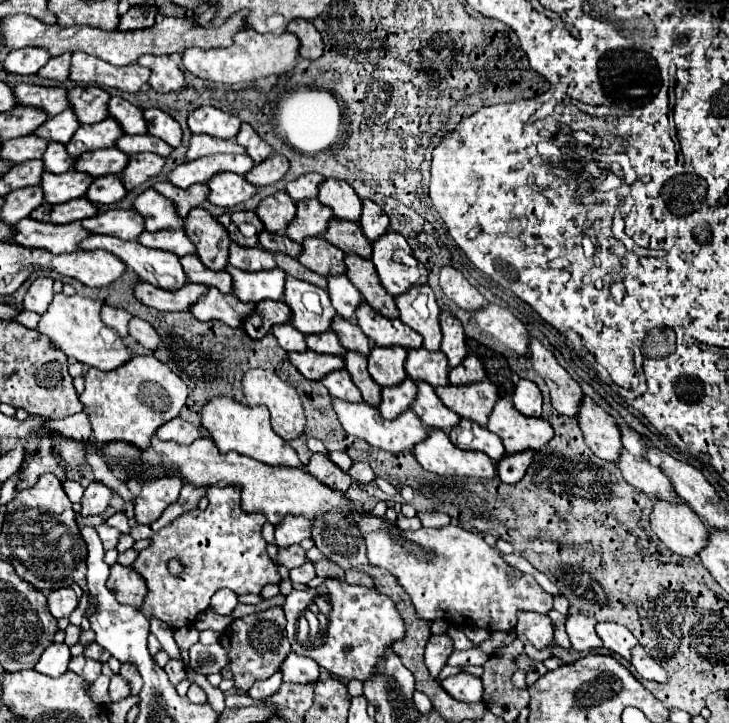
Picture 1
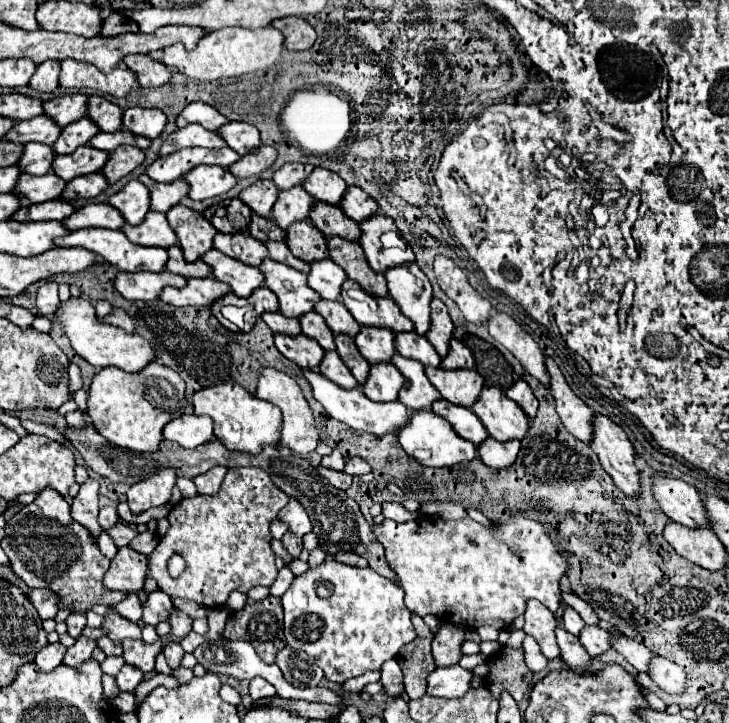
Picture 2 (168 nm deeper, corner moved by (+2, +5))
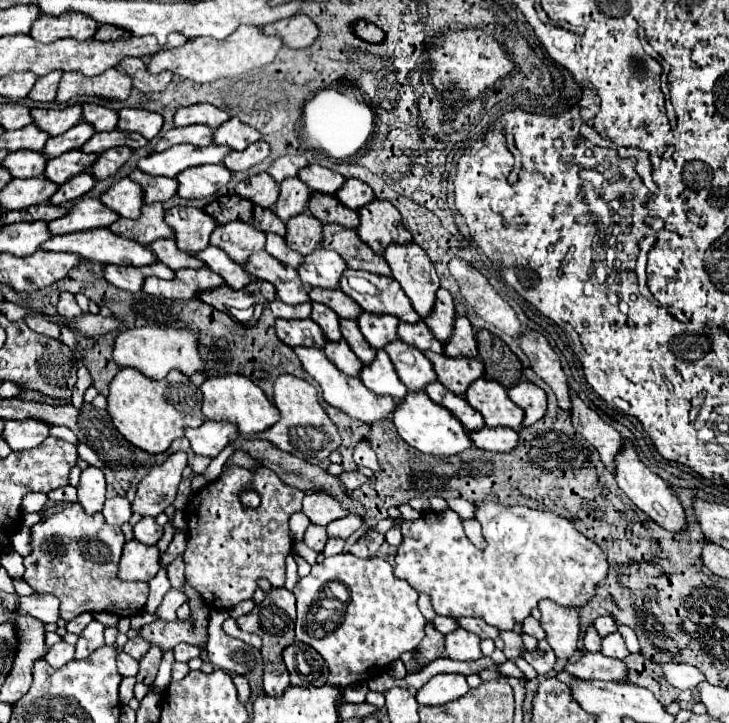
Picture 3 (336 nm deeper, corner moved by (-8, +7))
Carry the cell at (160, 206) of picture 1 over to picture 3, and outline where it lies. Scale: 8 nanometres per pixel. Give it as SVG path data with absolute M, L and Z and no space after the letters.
M126 177L126 179L120 179L118 183L114 183L100 197L100 201L126 219L138 219L142 213L142 205L144 205L142 203L142 187L136 181Z

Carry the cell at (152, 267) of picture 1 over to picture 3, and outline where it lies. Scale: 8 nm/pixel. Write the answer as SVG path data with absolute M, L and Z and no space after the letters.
M98 227L98 229L90 229L90 231L82 231L82 233L70 233L70 235L54 235L50 241L46 241L42 245L42 249L76 253L82 259L96 261L96 263L102 263L102 265L114 263L114 265L144 267L144 265L152 265L156 261L154 253L150 253L150 247L144 247L144 245L136 243L134 239L124 239L124 237L116 235L116 233L112 233L108 227Z

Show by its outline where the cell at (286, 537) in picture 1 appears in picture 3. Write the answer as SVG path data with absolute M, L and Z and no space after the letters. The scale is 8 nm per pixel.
M306 493L302 503L302 513L314 525L328 525L330 521L346 517L346 509L342 509L340 503L328 497L326 493Z

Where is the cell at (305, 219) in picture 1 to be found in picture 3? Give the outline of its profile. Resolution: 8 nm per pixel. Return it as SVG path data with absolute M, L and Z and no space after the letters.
M298 177L284 179L280 183L280 197L276 201L276 215L286 223L290 217L296 217L308 209L310 187Z

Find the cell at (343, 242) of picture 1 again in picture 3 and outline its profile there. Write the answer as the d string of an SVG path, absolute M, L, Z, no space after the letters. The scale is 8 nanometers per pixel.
M314 191L310 197L308 209L322 223L336 223L346 229L358 229L358 225L360 225L358 213L354 213L352 209L342 205L334 195Z

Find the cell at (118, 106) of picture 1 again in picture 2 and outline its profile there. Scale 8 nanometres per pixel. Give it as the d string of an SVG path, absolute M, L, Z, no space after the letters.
M88 97L88 113L86 113L100 131L116 131L122 127L120 115L122 109L104 97Z

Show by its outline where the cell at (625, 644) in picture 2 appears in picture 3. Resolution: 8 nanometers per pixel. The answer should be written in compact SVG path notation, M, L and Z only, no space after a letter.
M658 663L664 679L676 687L676 689L694 689L700 681L704 681L704 675L694 667L694 665L686 665L686 663Z

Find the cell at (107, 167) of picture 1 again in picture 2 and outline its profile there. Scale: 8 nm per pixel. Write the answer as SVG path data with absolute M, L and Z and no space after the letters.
M84 145L84 147L78 147L70 155L56 155L54 163L52 163L52 171L60 179L70 181L74 177L100 171L100 167L104 167L106 159L108 159L106 151L100 151L100 149L94 149L90 145Z

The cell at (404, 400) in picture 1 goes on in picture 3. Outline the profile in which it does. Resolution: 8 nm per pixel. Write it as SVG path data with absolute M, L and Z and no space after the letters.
M378 349L376 359L370 365L362 367L360 379L370 391L374 391L378 395L390 395L398 401L402 401L408 393L406 385L396 375L396 369L384 349Z

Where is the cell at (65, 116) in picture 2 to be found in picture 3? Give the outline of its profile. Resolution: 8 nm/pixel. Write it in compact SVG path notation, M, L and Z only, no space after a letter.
M82 103L68 105L64 109L32 109L34 123L48 135L60 135L70 129L74 123L82 121Z

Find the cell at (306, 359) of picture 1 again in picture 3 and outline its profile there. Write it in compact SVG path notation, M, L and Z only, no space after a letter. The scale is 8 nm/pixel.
M276 319L276 335L288 345L288 347L316 347L322 349L326 345L326 337L322 337L322 329L312 319Z

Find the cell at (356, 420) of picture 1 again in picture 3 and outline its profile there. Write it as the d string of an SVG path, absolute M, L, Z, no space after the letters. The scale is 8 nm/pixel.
M298 347L298 349L294 349L294 353L302 361L304 371L322 387L322 395L324 395L324 401L328 405L332 405L332 407L344 411L348 417L364 421L364 423L384 421L384 419L390 419L394 415L392 409L398 407L398 401L394 401L388 395L384 395L384 397L374 395L370 389L366 389L366 385L358 377L348 377L348 375L340 373L336 369L336 365L326 359L326 355L322 353L322 349L316 349L316 347Z

